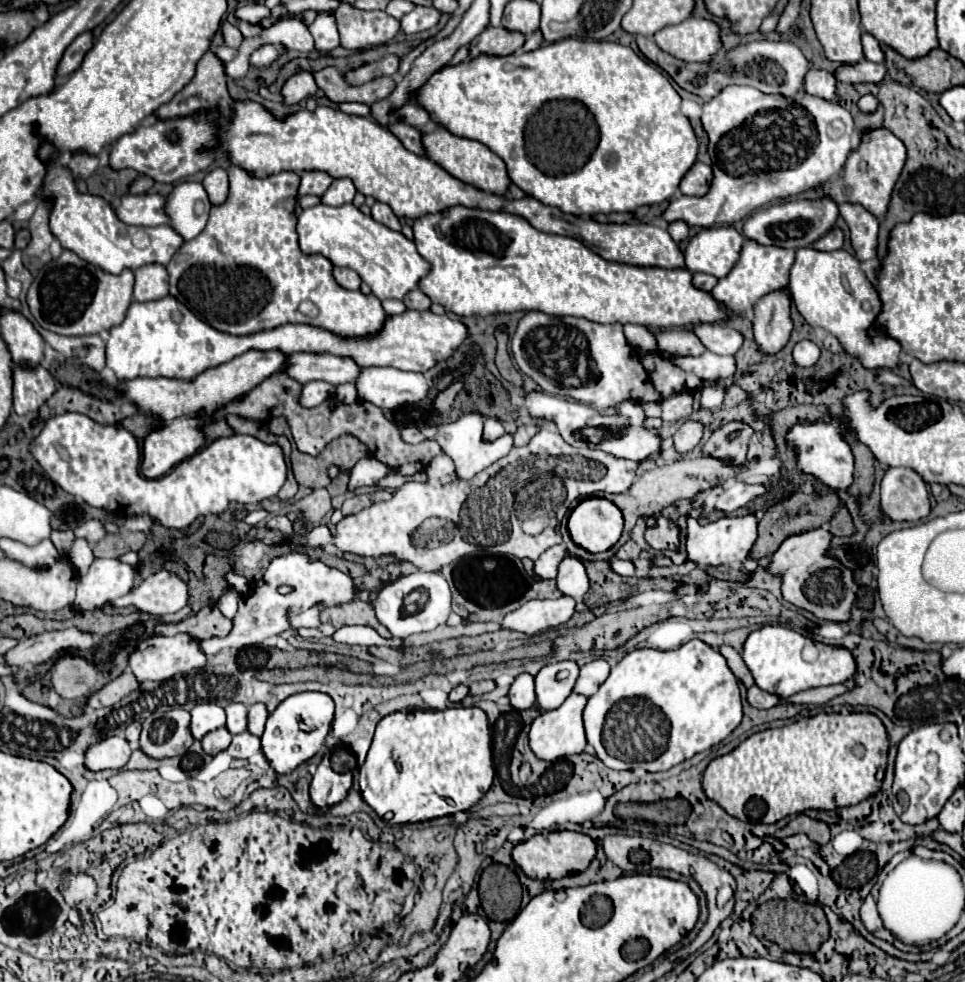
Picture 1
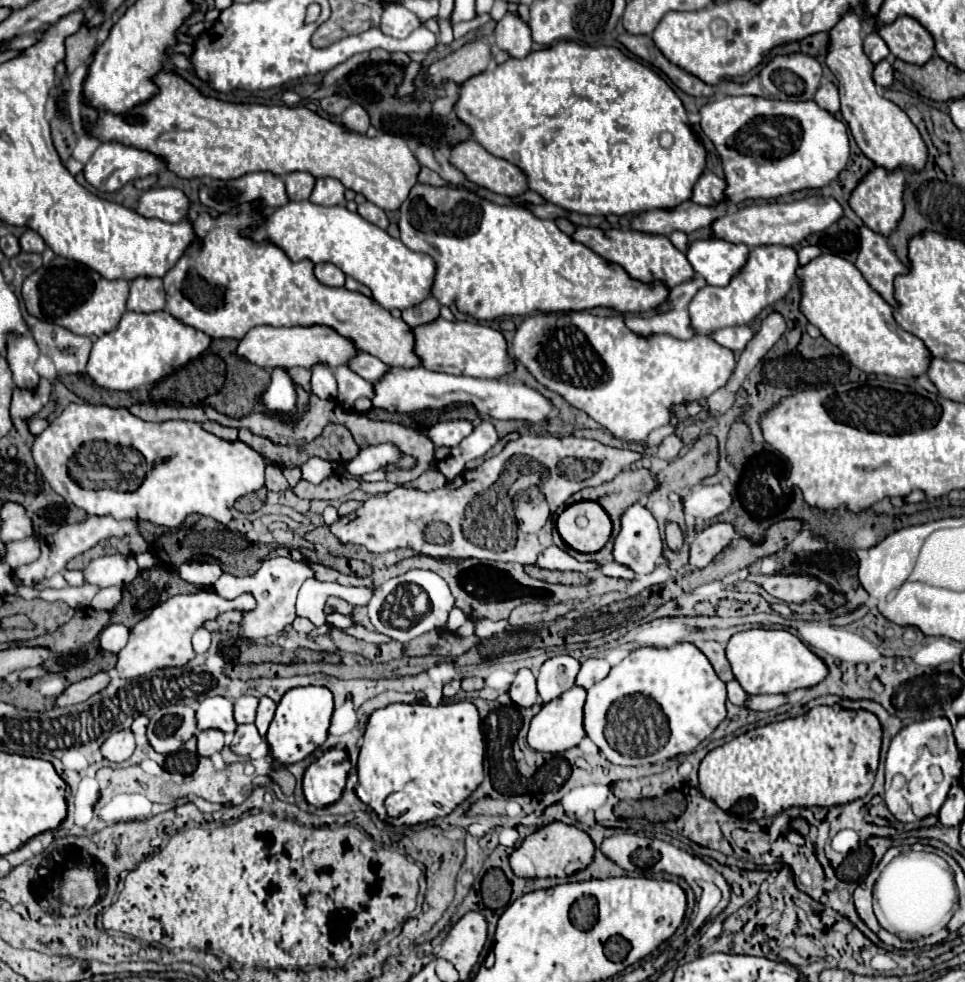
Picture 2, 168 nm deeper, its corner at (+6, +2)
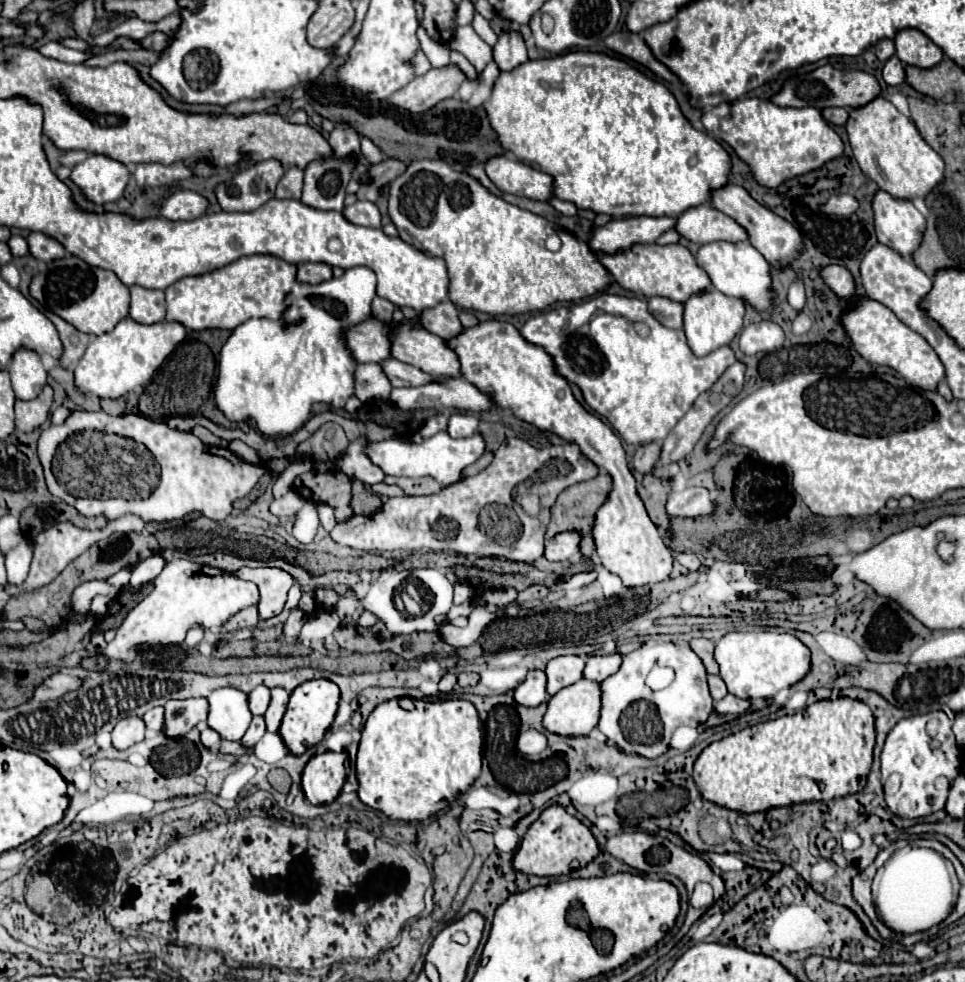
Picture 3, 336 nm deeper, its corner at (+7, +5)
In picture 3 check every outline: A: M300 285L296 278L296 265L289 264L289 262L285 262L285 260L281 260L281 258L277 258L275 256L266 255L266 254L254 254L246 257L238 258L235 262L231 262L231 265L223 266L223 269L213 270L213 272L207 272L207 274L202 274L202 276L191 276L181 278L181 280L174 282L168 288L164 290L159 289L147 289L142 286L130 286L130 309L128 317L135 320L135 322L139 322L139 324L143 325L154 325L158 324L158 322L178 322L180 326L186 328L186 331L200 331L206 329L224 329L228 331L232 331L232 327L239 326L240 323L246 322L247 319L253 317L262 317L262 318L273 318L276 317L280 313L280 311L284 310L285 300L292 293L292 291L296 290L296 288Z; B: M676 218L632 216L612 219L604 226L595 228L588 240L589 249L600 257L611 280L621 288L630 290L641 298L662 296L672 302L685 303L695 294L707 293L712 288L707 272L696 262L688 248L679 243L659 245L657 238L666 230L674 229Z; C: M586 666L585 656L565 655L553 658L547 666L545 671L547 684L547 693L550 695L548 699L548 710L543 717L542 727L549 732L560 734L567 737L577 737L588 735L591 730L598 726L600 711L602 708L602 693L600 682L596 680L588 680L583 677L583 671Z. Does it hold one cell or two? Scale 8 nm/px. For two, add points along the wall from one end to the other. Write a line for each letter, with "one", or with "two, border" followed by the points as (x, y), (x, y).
A: two, border (164, 291), (165, 306), (166, 320)
B: two, border (655, 243), (635, 243), (623, 251), (613, 254), (602, 253), (600, 256)
C: two, border (582, 677), (559, 689), (550, 697)

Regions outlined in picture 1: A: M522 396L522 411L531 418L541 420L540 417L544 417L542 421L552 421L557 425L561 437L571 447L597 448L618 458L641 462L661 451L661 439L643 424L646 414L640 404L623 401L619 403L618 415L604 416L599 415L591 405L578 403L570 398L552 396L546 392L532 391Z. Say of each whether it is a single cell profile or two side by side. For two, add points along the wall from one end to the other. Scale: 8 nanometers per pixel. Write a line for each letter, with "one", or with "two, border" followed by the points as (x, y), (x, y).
A: one

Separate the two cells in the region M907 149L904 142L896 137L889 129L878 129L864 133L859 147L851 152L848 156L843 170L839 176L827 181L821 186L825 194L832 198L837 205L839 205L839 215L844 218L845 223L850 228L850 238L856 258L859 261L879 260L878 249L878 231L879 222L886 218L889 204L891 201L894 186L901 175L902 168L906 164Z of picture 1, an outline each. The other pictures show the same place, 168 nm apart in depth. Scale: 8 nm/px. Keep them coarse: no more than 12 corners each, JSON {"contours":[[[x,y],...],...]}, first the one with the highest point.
{"contours":[[[889,129],[864,133],[839,176],[821,186],[837,205],[882,222],[906,164]],[[839,205],[856,258],[879,260],[879,220],[861,205]]]}

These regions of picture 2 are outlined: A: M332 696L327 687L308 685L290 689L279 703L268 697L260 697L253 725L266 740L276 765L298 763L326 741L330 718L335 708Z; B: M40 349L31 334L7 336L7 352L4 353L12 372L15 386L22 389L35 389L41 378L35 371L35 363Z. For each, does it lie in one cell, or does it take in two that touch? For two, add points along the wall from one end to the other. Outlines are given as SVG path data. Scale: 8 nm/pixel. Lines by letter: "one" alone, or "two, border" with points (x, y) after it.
A: two, border (277, 703), (264, 733), (264, 738)
B: one

